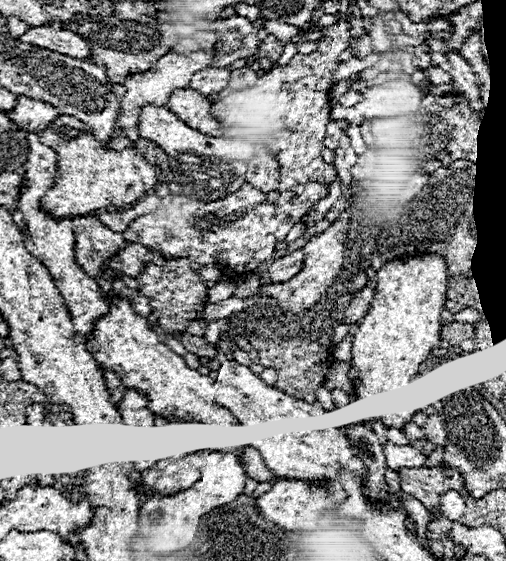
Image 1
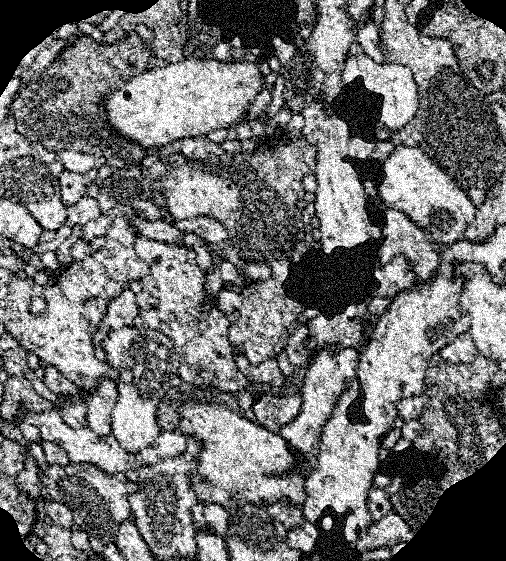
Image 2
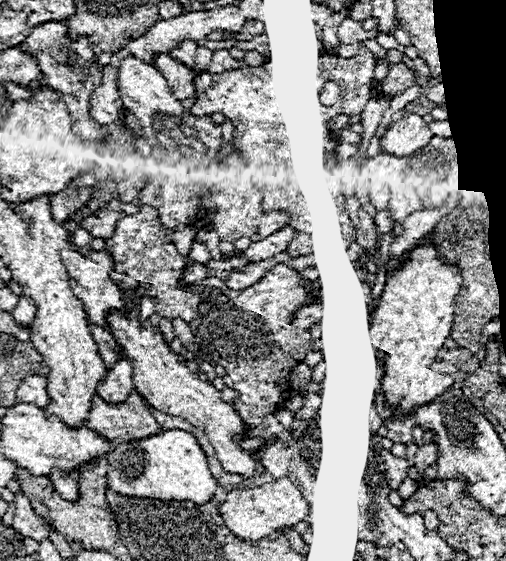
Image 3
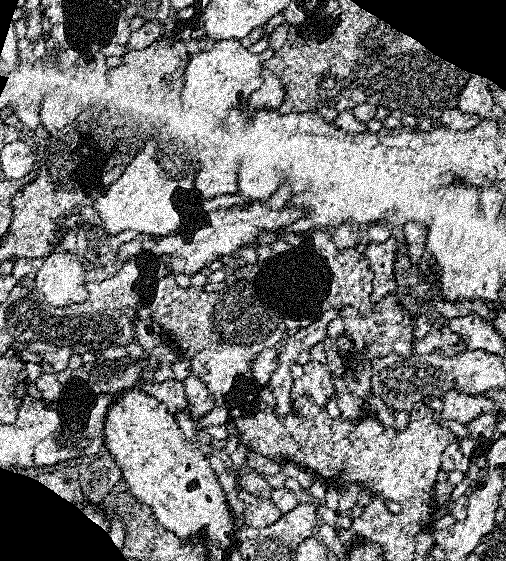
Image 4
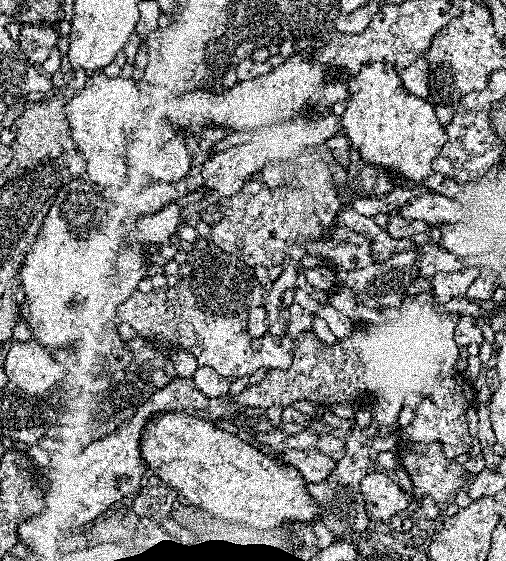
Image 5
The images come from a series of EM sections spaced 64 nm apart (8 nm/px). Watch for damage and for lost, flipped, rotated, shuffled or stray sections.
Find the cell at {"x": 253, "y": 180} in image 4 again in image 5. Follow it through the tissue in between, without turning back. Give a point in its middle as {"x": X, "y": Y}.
{"x": 169, "y": 164}

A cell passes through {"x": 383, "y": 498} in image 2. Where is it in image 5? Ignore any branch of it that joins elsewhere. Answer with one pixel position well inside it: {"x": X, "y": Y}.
{"x": 353, "y": 24}

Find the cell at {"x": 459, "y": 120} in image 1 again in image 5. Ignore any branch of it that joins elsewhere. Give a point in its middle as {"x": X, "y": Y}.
{"x": 344, "y": 514}

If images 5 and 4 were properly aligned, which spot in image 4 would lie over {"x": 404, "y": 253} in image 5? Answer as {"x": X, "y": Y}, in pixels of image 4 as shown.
{"x": 433, "y": 358}

